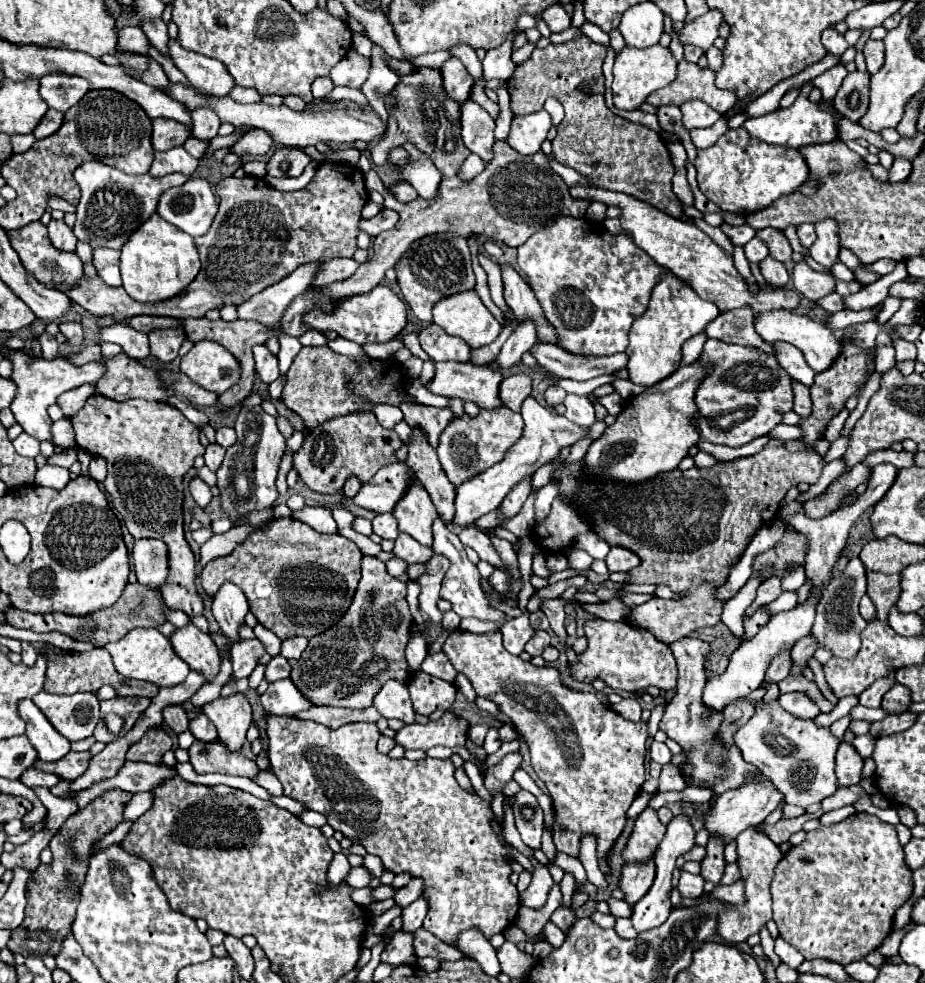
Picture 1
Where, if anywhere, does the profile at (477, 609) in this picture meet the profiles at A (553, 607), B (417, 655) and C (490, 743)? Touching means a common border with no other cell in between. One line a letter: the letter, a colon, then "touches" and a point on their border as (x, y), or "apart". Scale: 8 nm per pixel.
A: apart
B: apart
C: apart

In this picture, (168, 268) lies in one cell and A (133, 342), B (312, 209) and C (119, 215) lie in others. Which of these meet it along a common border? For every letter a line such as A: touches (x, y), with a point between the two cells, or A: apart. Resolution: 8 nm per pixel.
A: apart
B: touches (178, 293)
C: touches (137, 228)

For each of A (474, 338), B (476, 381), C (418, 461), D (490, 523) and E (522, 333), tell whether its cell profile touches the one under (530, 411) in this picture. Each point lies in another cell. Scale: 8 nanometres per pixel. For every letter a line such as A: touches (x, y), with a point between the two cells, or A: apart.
A: apart
B: apart
C: touches (454, 506)
D: touches (483, 514)
E: apart

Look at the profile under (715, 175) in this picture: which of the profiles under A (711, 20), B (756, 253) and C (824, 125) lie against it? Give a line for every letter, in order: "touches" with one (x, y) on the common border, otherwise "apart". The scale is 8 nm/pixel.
A: apart
B: apart
C: touches (766, 141)

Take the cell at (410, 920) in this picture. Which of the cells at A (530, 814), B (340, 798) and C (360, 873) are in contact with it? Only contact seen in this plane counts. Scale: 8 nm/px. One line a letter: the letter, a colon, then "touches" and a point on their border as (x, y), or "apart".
A: apart
B: touches (426, 911)
C: apart

